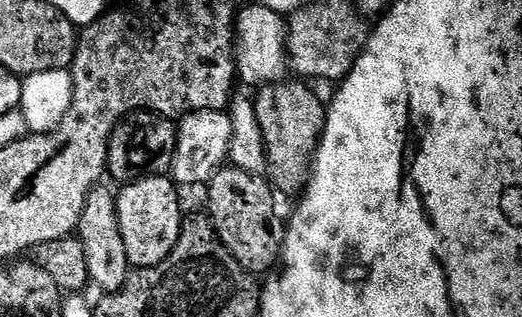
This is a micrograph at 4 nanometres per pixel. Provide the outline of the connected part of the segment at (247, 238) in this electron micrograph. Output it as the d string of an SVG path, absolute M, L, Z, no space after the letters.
M223 170L210 181L207 188L209 190L208 215L213 222L235 222L234 253L239 258L243 258L243 266L251 266L255 270L265 268L275 256L273 240L269 236L268 229L277 211L275 211L273 188L268 181L270 182L270 179L262 174L250 174L242 170L225 173Z

